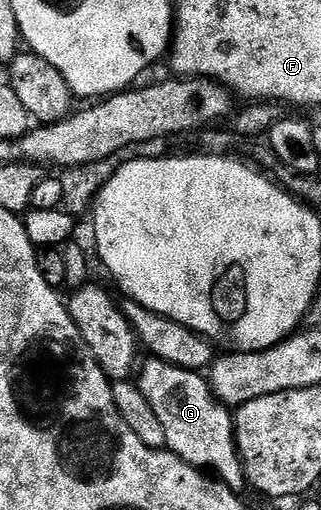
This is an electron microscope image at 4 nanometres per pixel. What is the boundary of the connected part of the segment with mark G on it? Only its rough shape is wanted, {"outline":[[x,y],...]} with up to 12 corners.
{"outline":[[152,355],[135,383],[165,448],[234,493],[234,414],[200,372]]}

